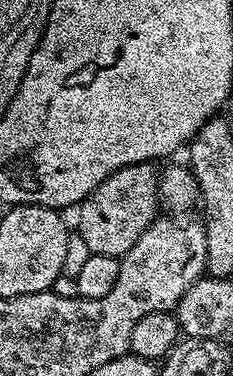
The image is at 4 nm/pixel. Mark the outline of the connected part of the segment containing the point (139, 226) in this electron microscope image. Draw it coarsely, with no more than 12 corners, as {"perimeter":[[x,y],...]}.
{"perimeter":[[153,162],[77,204],[91,255],[120,257],[159,214]]}

